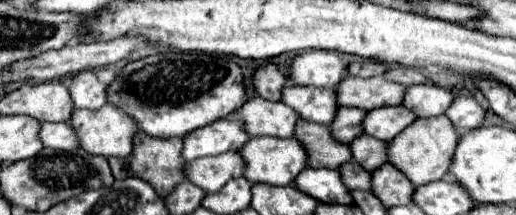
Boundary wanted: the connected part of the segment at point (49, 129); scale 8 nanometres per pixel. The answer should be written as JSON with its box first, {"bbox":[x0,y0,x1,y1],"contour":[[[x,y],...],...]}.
{"bbox":[38,123,78,149],"contour":[[[42,123],[38,137],[42,141],[42,147],[50,147],[50,149],[78,147],[76,135],[72,133],[72,127],[68,123]]]}

